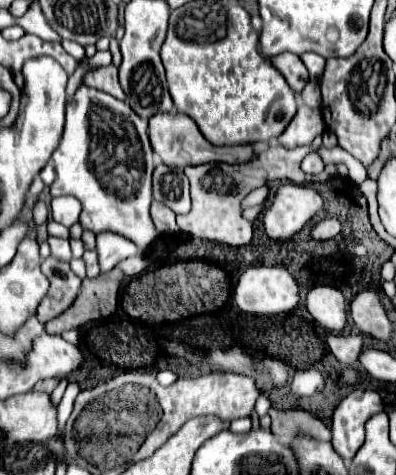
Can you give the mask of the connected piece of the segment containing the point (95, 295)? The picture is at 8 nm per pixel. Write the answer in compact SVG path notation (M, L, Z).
M113 268L111 272L103 272L97 278L85 278L75 302L63 314L49 320L45 324L45 332L61 334L91 320L111 316L117 310L117 296L123 280L127 280L127 276L117 268Z

